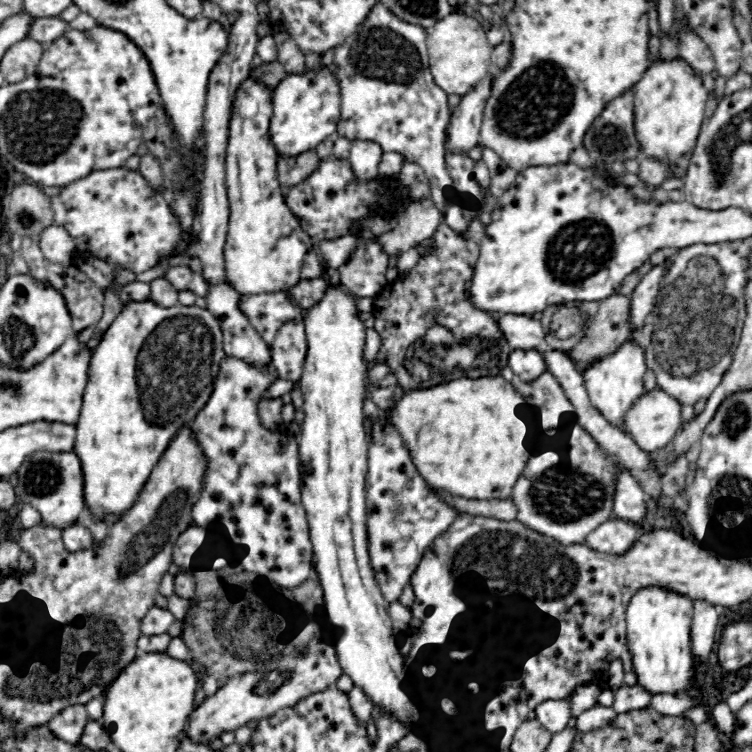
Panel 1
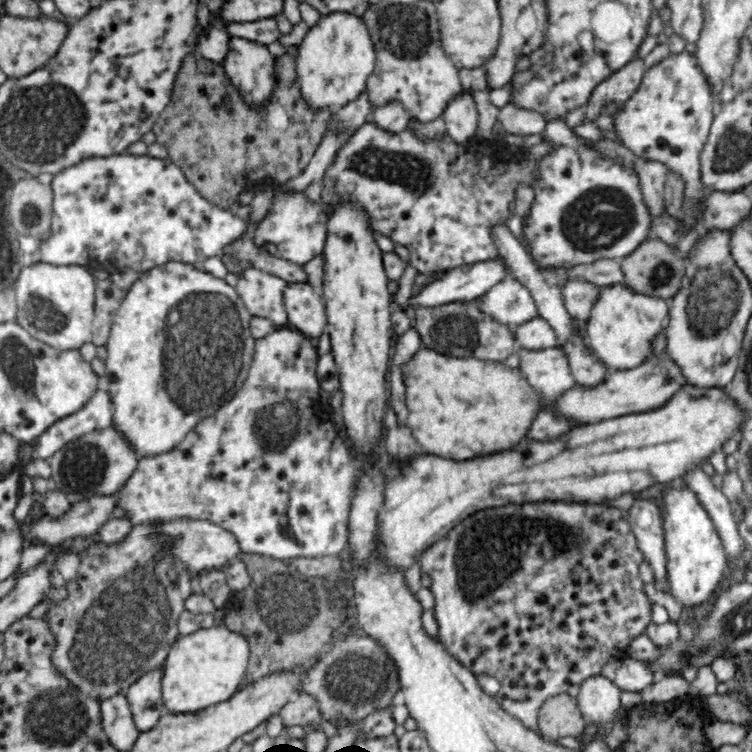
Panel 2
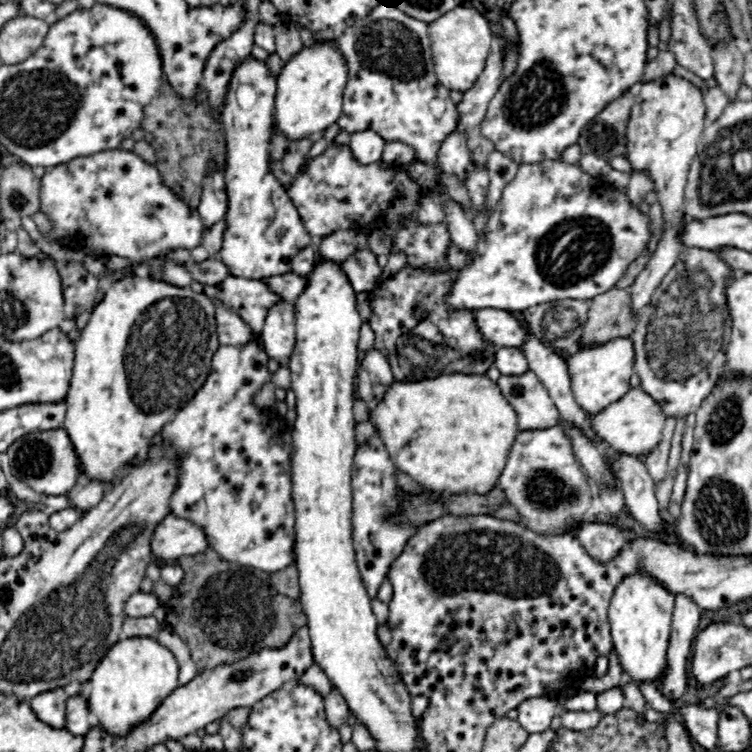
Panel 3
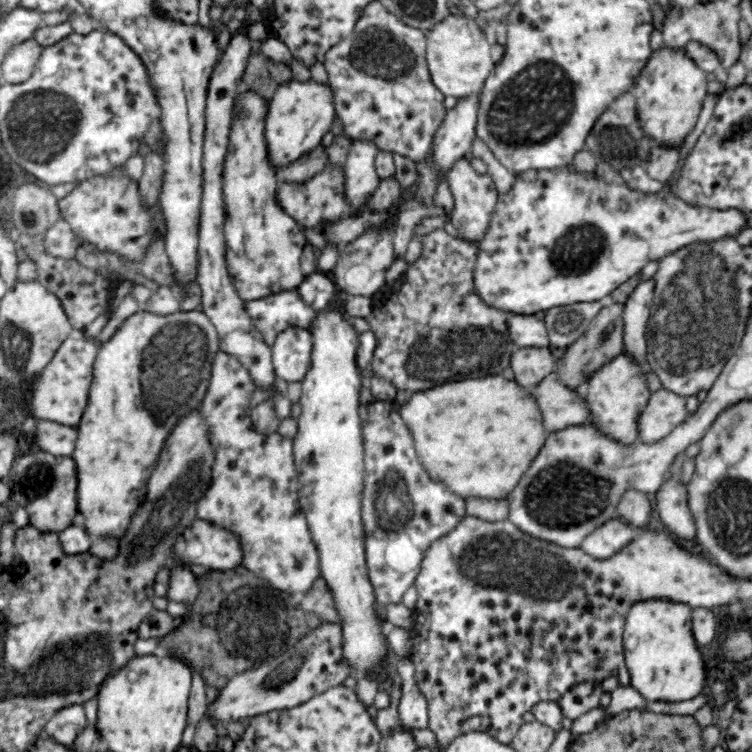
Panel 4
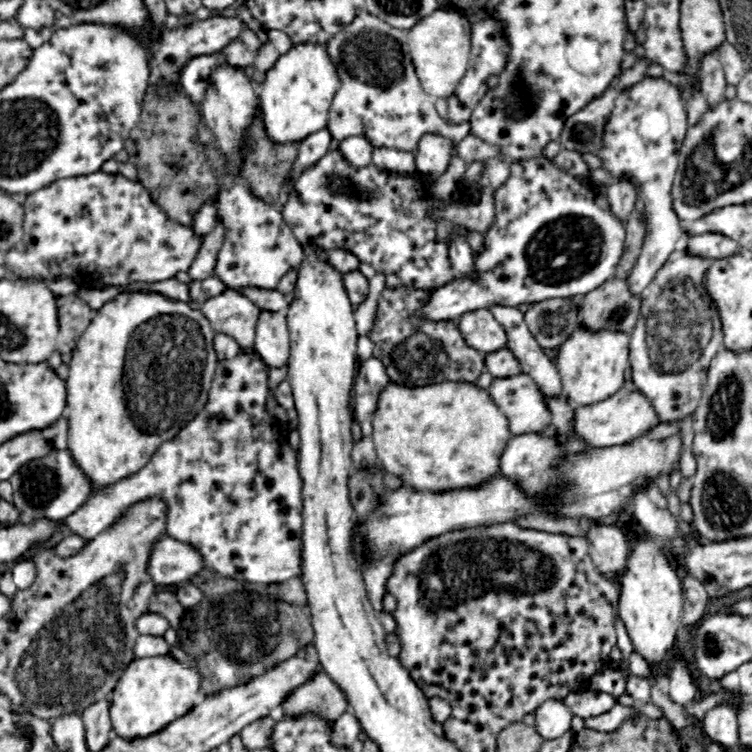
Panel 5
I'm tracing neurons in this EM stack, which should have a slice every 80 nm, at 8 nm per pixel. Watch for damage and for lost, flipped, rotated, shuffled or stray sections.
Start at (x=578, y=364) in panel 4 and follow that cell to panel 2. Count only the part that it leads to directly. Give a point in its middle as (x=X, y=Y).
(x=653, y=271)

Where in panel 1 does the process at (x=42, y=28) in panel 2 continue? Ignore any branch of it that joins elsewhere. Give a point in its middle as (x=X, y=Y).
(x=22, y=60)

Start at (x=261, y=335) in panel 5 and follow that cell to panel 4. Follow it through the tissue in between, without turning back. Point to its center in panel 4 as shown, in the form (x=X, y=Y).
(x=291, y=353)

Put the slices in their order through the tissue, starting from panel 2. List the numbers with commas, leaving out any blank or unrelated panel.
2, 5, 3, 1, 4

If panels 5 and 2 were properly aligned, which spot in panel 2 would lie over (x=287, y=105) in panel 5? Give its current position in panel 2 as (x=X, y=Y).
(x=316, y=83)

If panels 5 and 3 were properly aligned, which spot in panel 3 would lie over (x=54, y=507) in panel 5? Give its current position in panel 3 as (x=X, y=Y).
(x=52, y=480)

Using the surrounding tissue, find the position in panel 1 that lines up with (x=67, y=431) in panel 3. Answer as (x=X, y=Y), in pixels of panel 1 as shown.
(x=80, y=448)

